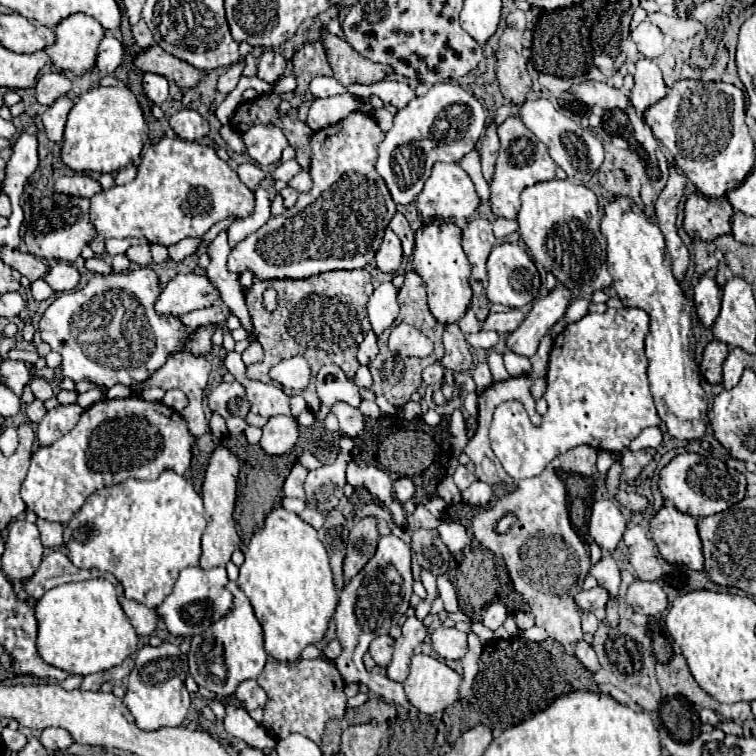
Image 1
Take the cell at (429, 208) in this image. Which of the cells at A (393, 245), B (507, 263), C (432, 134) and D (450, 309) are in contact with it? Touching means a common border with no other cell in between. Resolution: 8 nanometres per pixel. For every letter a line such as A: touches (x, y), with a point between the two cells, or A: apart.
A: apart
B: apart
C: touches (430, 175)
D: touches (444, 220)

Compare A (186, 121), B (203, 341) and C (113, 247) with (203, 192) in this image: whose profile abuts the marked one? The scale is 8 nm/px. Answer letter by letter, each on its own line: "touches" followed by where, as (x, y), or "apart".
A: touches (187, 140)
B: apart
C: touches (126, 238)

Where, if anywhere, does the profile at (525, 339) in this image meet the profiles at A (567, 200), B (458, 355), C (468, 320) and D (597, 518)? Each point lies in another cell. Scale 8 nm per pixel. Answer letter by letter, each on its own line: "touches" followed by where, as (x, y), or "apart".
A: touches (567, 288)
B: apart
C: apart
D: apart

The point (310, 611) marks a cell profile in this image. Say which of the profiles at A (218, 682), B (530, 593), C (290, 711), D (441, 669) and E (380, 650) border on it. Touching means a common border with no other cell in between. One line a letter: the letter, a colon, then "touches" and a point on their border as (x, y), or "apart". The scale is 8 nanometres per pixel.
A: touches (254, 615)
B: apart
C: touches (282, 661)
D: apart
E: apart

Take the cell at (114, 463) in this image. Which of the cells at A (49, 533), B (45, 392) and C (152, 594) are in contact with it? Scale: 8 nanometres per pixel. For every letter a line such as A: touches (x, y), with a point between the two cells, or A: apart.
A: touches (51, 521)
B: apart
C: touches (122, 482)

